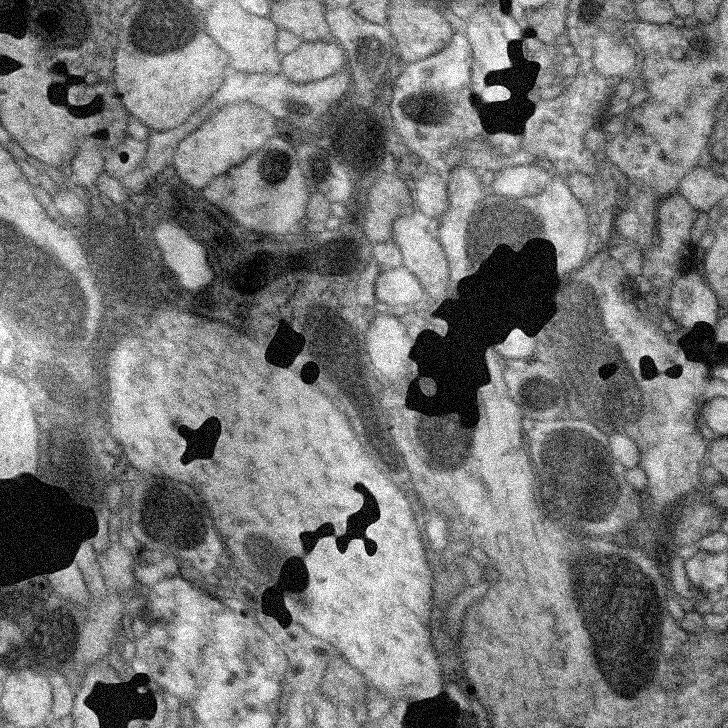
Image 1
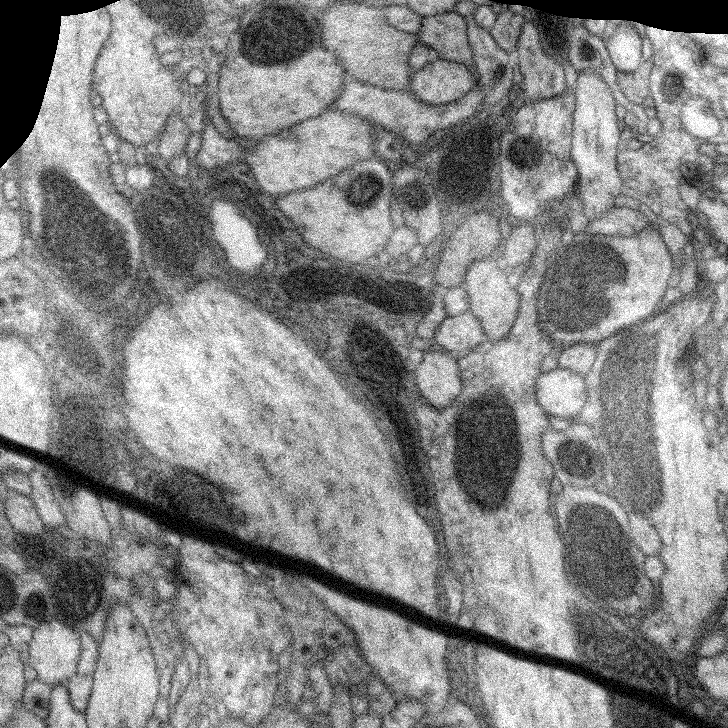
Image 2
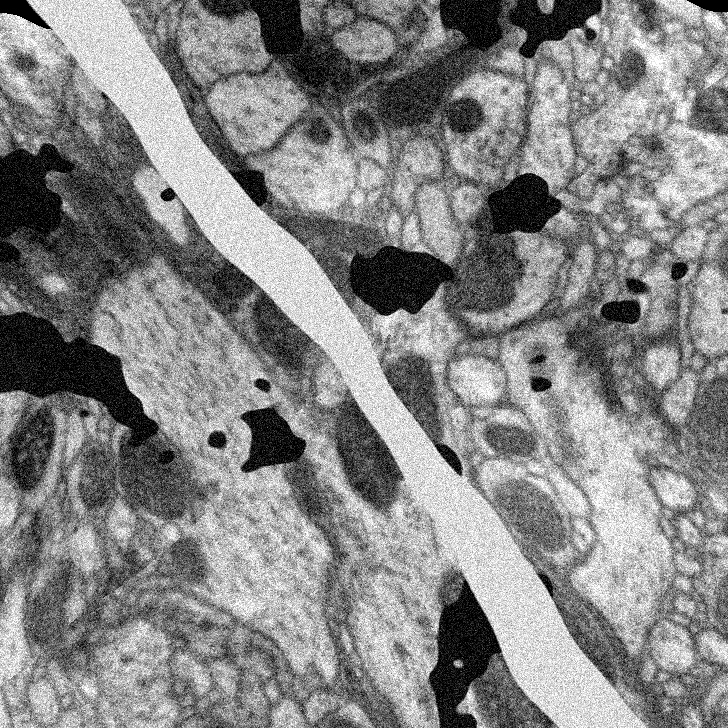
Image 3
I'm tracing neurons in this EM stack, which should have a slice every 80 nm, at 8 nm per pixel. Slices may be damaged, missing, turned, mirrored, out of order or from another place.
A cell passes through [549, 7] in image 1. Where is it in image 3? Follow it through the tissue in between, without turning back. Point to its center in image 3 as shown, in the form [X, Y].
[588, 58]

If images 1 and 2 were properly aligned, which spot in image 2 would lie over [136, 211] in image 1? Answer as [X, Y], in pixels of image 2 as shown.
[205, 204]

